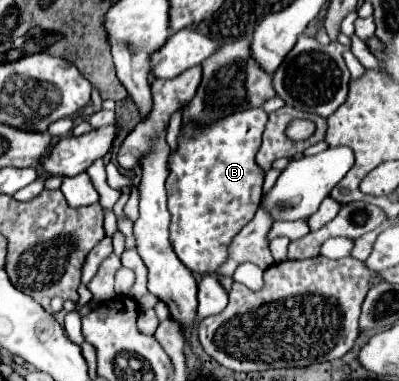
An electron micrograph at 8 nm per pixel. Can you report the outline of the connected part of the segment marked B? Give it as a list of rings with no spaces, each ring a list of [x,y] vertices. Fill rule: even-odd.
[[[262,107],[246,109],[222,117],[210,125],[198,125],[196,121],[182,123],[178,135],[178,147],[170,157],[170,175],[166,179],[168,211],[170,211],[170,243],[178,259],[190,267],[192,273],[216,273],[222,263],[226,263],[228,247],[234,235],[254,217],[262,201],[262,181],[264,173],[256,165],[254,157],[260,149],[262,133],[268,115]]]

